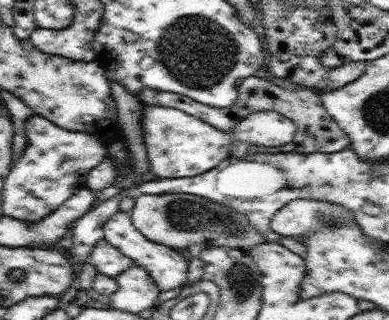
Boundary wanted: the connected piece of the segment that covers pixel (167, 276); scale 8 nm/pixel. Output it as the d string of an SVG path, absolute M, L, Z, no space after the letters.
M118 211L110 216L104 224L104 237L110 245L120 250L126 257L132 259L134 264L144 268L150 277L154 279L155 285L160 292L172 291L172 289L180 289L186 285L188 281L188 265L189 260L186 254L182 254L179 250L150 241L144 237L140 231L134 227L129 212Z

